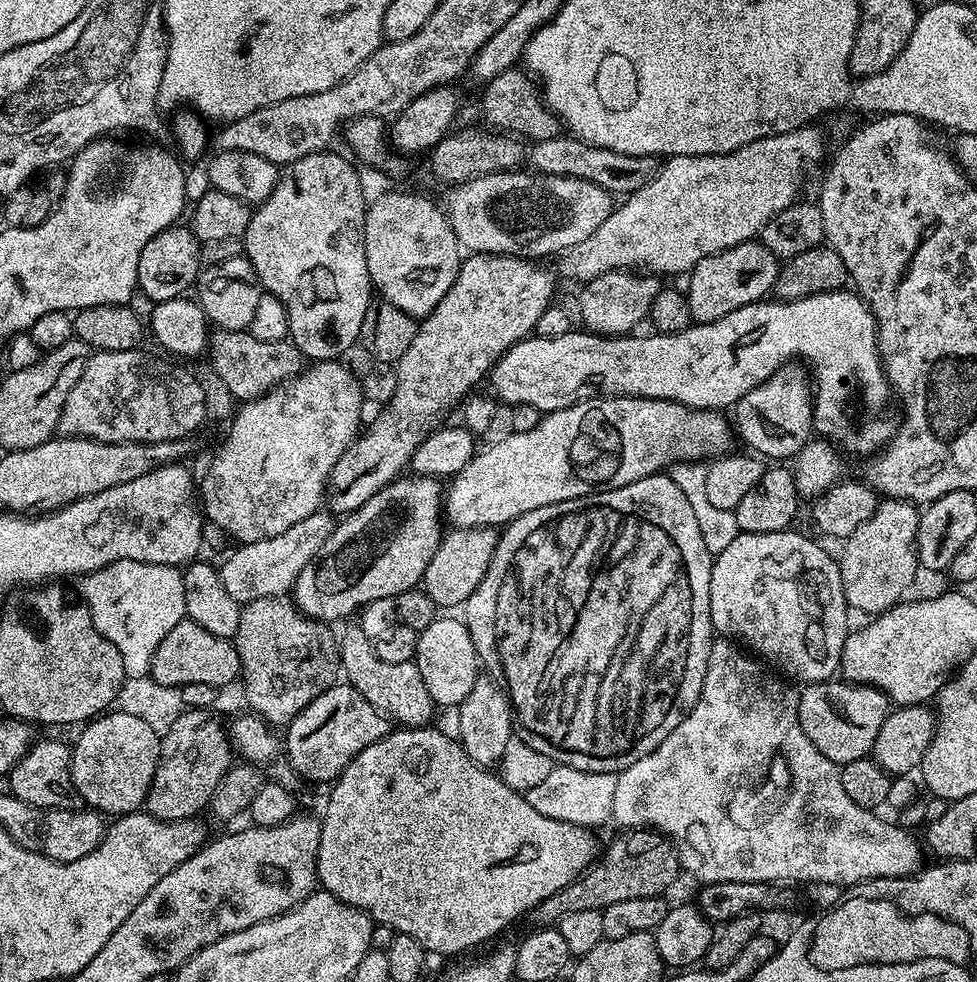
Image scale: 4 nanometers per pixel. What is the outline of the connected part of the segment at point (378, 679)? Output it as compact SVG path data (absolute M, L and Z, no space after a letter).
M356 626L350 627L344 634L341 633L339 643L339 656L341 669L345 679L353 688L357 688L374 706L378 712L383 712L389 721L397 725L409 728L419 728L427 725L434 711L434 705L426 686L422 682L422 674L419 673L416 664L411 661L398 665L389 664L380 660L374 650L371 637Z

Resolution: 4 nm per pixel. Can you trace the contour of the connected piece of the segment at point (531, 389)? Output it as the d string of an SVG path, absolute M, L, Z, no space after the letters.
M852 290L820 292L817 296L807 296L801 300L765 298L758 304L747 304L730 314L726 314L726 318L718 318L714 322L706 322L705 324L693 323L692 327L681 332L651 334L652 336L636 336L637 334L598 336L587 330L579 331L571 330L558 337L542 337L533 334L526 340L519 340L509 352L504 353L504 357L491 370L490 381L492 380L493 386L496 387L495 399L501 405L510 404L509 406L517 406L529 404L530 407L536 408L541 414L557 412L563 408L574 406L579 400L590 400L598 396L640 396L643 400L669 400L675 404L684 404L687 408L728 410L735 406L746 394L750 394L750 390L754 390L754 386L766 382L766 378L770 378L770 374L774 374L779 368L783 368L789 362L800 361L807 365L809 369L816 368L816 376L814 372L812 426L817 437L825 438L839 449L843 450L845 448L846 451L852 454L872 456L879 450L882 450L896 436L896 432L900 428L902 408L894 399L894 389L889 384L888 377L884 375L884 363L880 360L880 351L876 341L876 320L872 316L871 308Z

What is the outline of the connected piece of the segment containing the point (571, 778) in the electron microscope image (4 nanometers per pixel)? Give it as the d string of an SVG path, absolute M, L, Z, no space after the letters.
M565 764L554 766L550 774L535 788L530 789L526 799L538 814L554 818L558 822L581 824L584 828L595 829L595 824L609 823L614 810L614 789L618 787L615 772L587 772L574 770Z

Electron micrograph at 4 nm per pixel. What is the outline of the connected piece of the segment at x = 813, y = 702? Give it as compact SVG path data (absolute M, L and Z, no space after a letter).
M836 683L804 684L799 689L798 722L806 738L810 738L830 762L843 766L865 759L871 753L874 738L878 738L878 730L882 730L882 722L888 717L890 701L884 693L867 684Z

